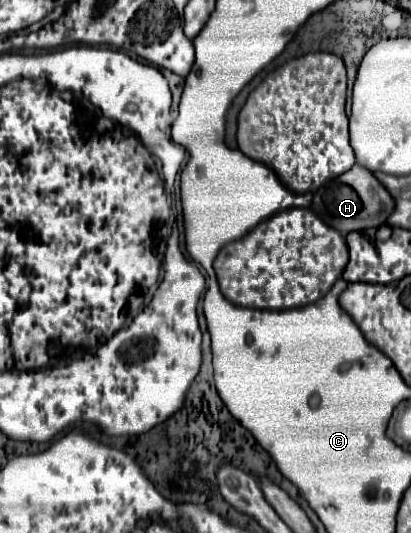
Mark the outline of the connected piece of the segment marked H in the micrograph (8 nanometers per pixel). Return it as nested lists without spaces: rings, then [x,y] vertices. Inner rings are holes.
[[[355,164],[351,170],[337,176],[335,180],[327,182],[323,188],[319,188],[311,202],[311,210],[319,214],[319,218],[325,220],[325,224],[337,228],[341,234],[383,226],[389,214],[393,212],[393,206],[395,200],[387,192],[387,188],[367,168],[359,164]]]

